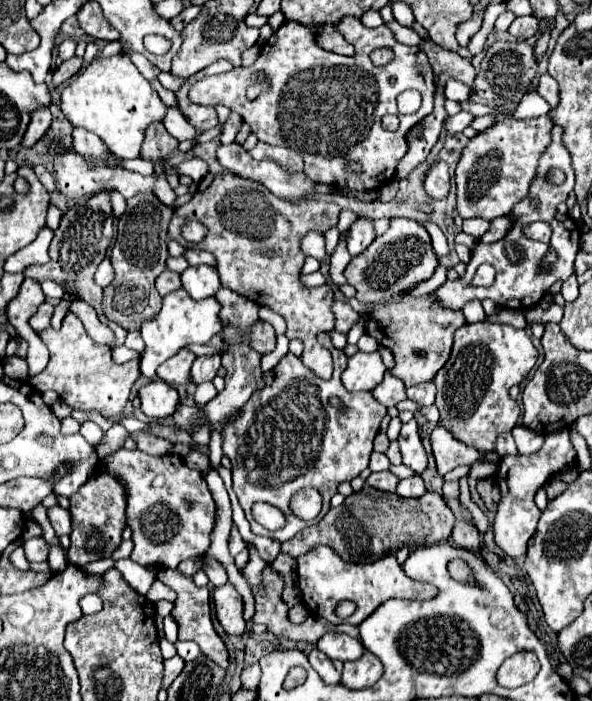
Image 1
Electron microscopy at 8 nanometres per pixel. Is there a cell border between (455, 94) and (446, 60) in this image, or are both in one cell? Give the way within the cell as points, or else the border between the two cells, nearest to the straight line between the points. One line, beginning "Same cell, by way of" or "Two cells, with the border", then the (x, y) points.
Two cells, with the border (443, 92), (445, 90), (446, 83), (453, 78), (457, 78), (458, 81), (463, 81), (463, 84), (469, 85), (472, 88)

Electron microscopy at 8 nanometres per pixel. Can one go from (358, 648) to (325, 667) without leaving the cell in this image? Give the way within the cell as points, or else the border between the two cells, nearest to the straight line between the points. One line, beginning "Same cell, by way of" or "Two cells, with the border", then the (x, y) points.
Two cells, with the border (315, 645), (320, 651), (322, 651), (322, 653), (325, 653), (330, 659), (343, 662)

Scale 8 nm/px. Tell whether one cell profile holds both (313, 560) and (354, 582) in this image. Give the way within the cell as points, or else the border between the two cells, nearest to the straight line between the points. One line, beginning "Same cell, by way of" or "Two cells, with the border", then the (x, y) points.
Same cell, by way of (334, 576)

